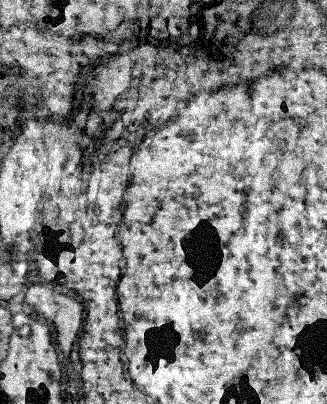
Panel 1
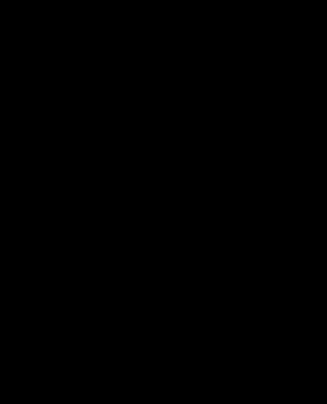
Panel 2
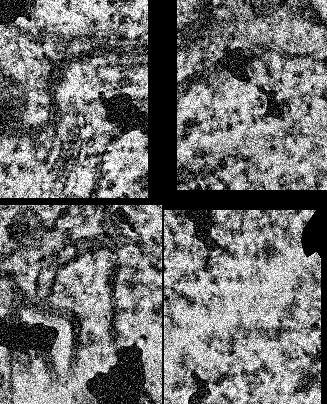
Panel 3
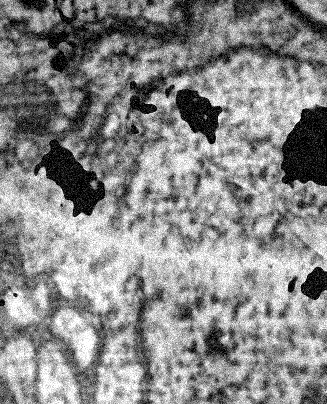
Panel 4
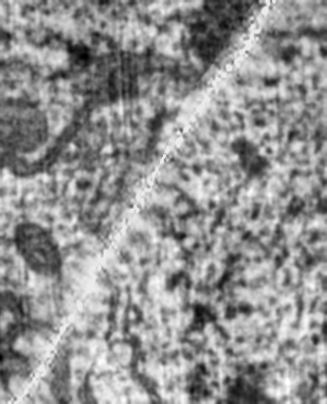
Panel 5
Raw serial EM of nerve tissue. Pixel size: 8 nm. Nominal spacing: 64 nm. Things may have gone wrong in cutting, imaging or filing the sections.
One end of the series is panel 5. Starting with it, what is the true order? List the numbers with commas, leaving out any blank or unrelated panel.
5, 4, 3, 1

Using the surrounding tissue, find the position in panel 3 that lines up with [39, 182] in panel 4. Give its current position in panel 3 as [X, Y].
[15, 185]

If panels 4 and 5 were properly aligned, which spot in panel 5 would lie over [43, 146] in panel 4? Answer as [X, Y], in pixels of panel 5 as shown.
[28, 164]

